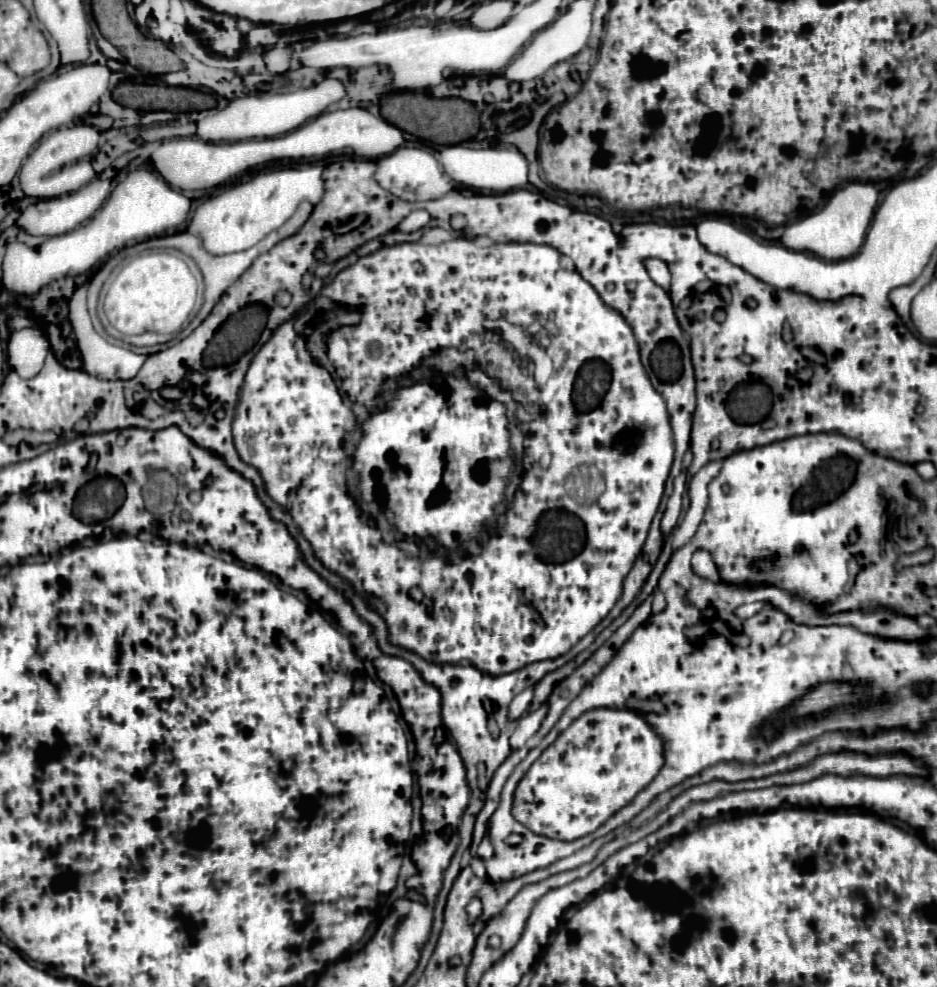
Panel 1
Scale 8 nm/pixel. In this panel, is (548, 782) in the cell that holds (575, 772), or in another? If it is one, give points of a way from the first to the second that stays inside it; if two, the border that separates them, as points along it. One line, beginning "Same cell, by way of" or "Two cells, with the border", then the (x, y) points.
Same cell, by way of (554, 789)

